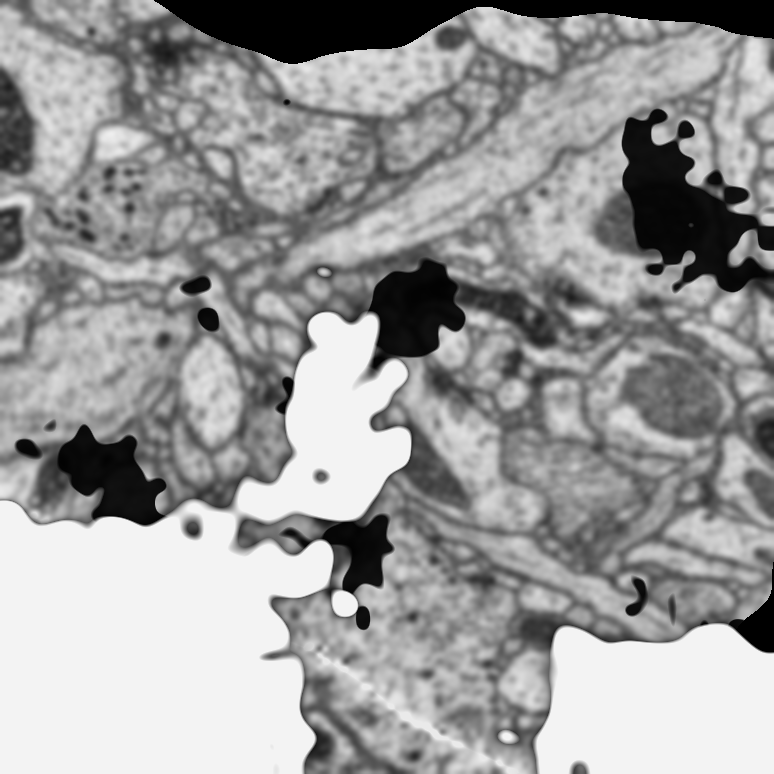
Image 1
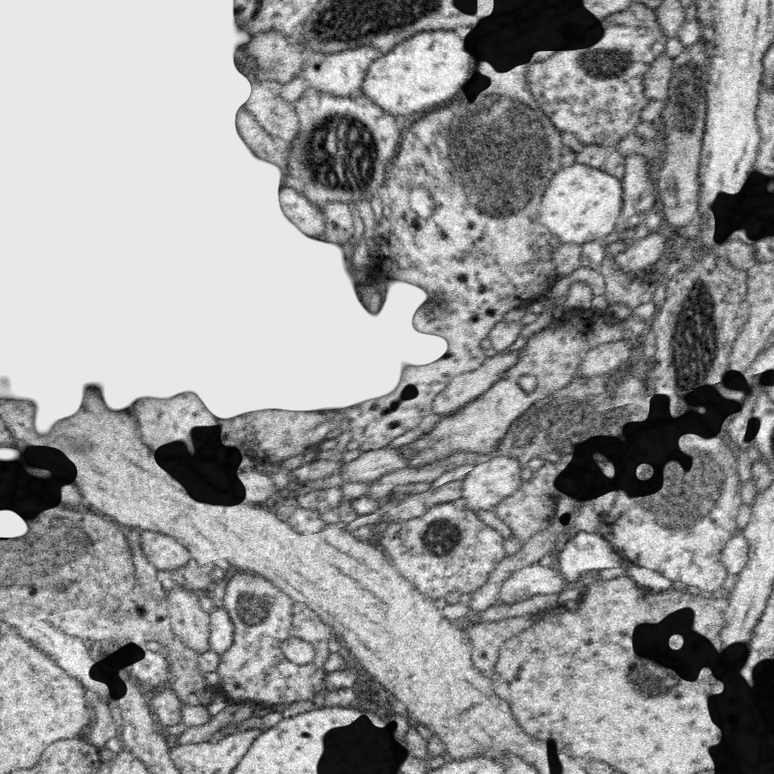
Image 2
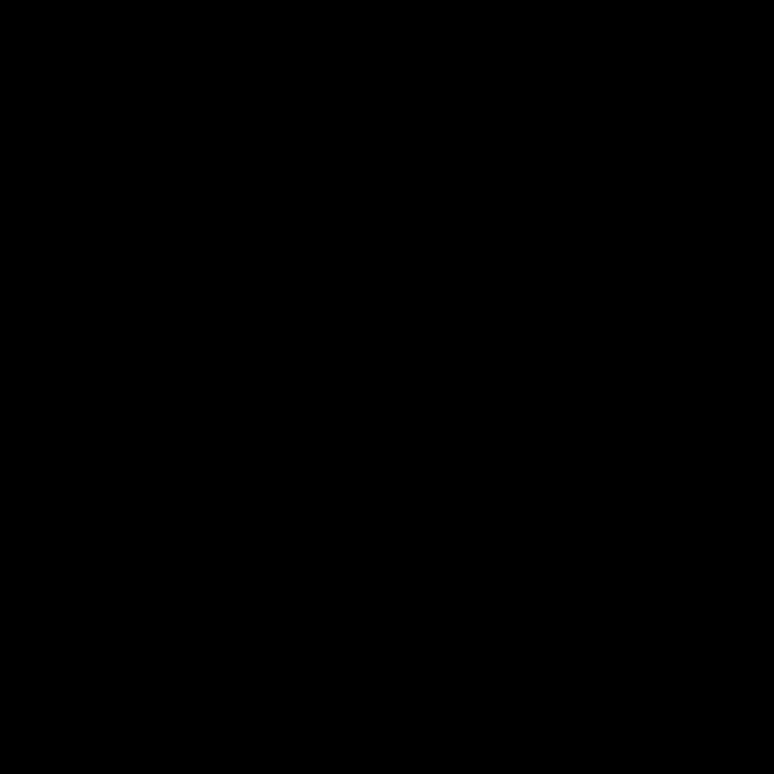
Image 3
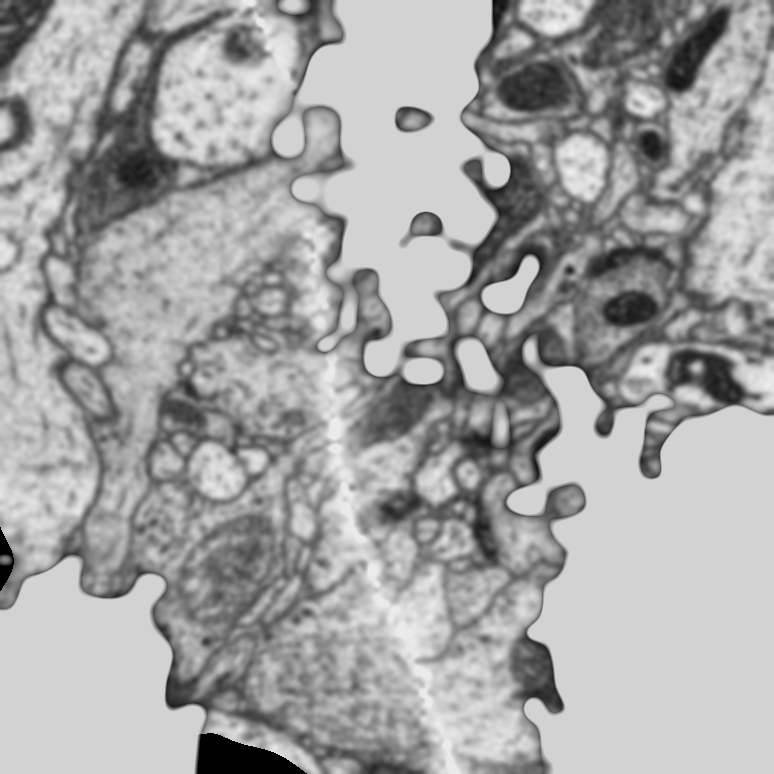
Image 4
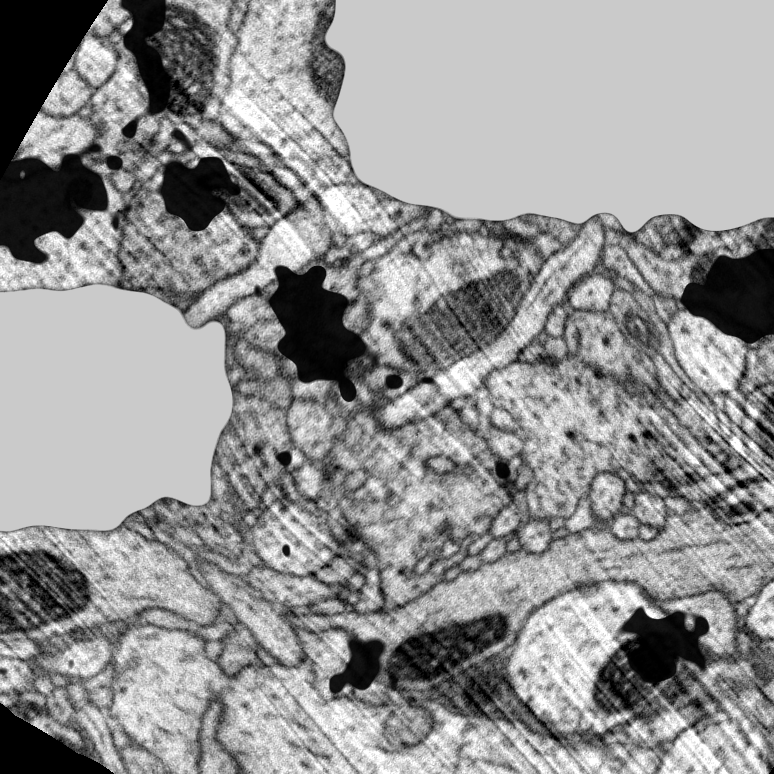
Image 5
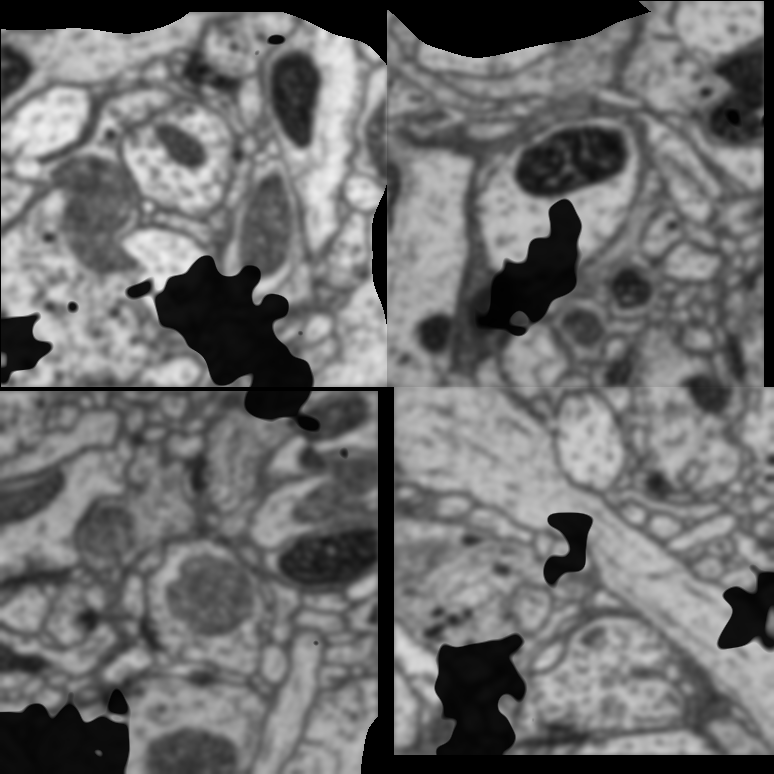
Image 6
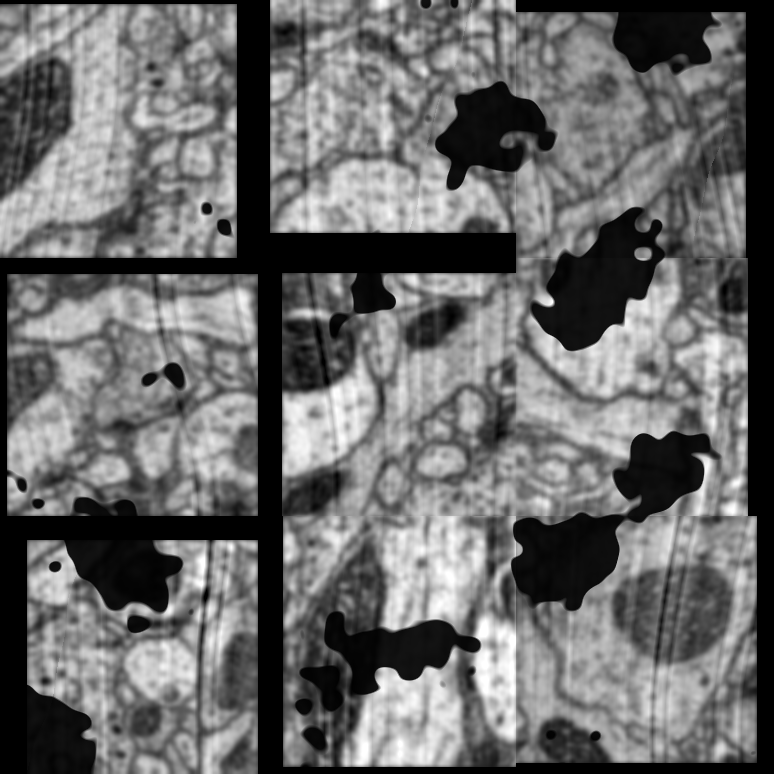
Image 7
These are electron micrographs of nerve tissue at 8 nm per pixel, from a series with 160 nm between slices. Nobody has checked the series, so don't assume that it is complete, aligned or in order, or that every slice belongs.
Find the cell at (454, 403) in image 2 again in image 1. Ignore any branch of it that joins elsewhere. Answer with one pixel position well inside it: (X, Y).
(515, 553)

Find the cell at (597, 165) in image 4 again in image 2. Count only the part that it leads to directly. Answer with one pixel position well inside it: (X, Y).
(580, 205)

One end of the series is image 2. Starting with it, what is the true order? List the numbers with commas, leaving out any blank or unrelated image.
2, 6, 1, 7, 5, 4

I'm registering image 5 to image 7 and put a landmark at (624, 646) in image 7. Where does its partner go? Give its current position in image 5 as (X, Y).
(313, 67)

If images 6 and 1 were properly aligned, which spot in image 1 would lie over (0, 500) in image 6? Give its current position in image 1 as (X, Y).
(412, 468)

